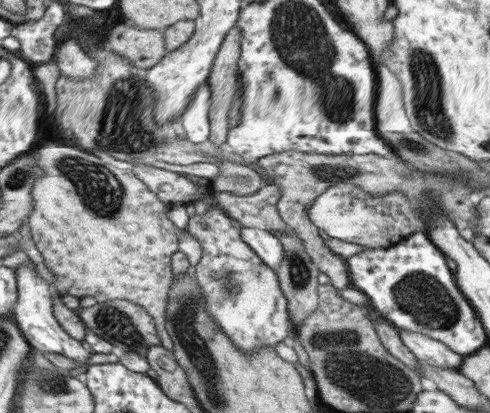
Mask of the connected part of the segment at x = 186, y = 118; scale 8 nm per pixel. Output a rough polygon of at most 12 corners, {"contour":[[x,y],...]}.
{"contour":[[209,87],[193,90],[177,116],[182,134],[193,144],[208,138]]}

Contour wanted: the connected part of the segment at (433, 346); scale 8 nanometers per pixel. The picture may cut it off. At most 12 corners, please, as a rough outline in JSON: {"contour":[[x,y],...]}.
{"contour":[[399,331],[420,362],[457,370],[462,356],[423,334]]}

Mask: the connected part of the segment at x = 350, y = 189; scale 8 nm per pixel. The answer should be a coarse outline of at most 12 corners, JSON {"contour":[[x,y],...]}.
{"contour":[[334,183],[313,199],[327,236],[387,248],[423,230],[403,192]]}

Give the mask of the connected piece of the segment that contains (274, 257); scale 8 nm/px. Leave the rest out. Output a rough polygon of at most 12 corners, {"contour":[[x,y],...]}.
{"contour":[[243,227],[241,239],[267,267],[279,265],[283,250],[271,232]]}

